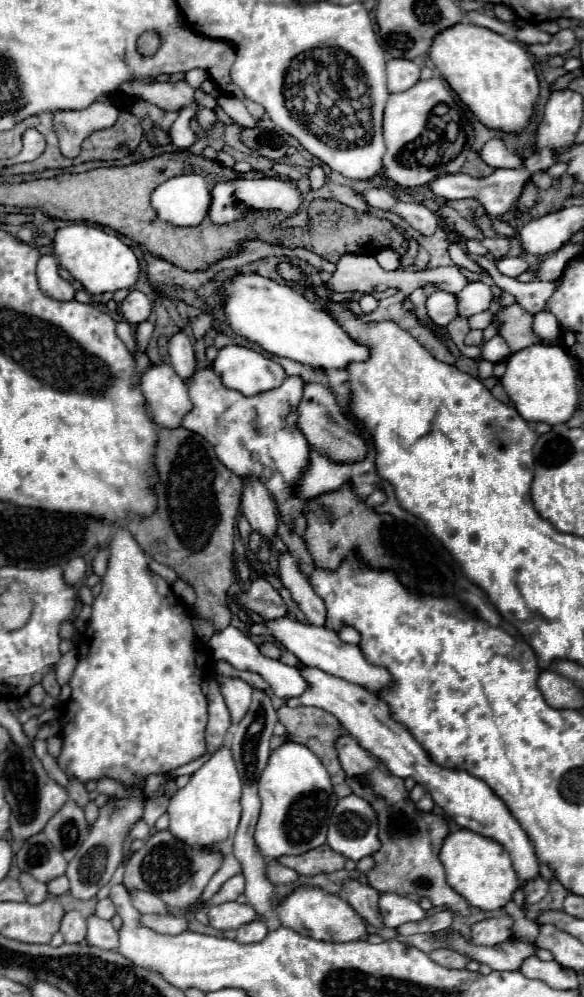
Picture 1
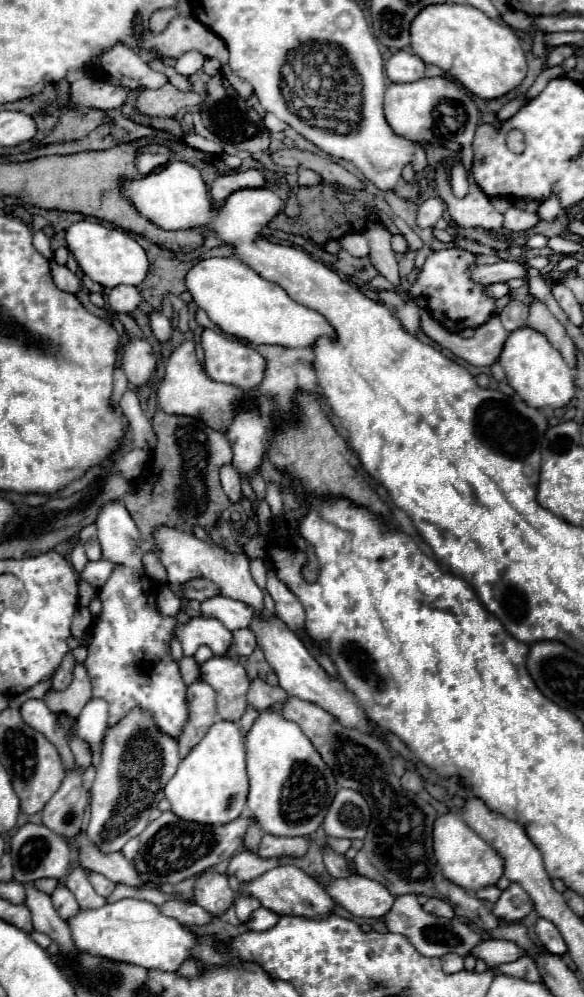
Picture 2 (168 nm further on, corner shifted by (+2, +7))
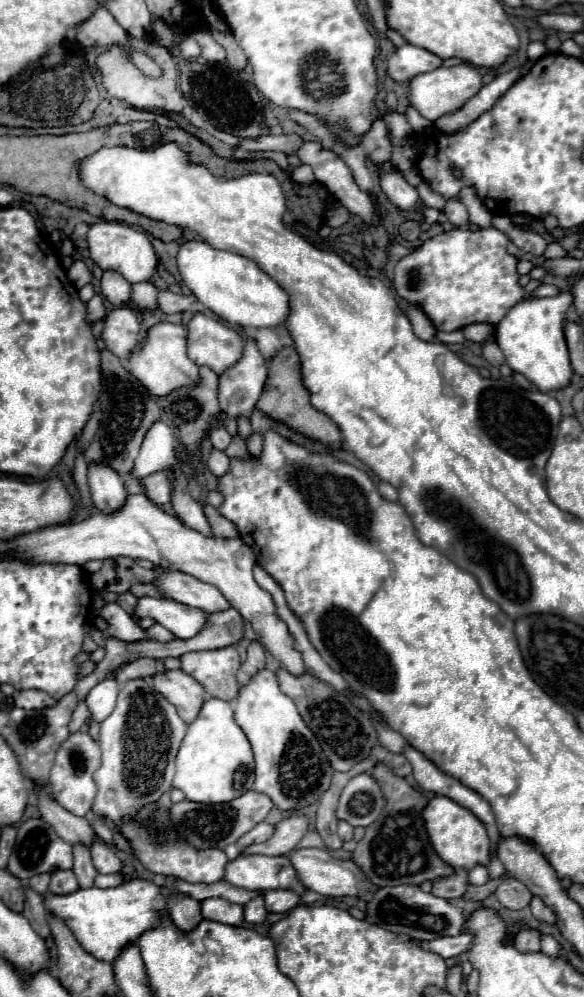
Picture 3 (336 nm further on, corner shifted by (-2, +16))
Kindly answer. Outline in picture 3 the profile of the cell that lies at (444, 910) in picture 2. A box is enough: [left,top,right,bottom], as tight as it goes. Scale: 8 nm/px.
[433,870,467,898]

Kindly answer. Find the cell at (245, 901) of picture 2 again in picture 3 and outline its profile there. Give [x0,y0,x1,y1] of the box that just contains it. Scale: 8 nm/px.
[245,896,269,924]

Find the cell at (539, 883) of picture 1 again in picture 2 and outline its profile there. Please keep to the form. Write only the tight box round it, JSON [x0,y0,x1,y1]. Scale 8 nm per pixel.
[493,883,533,923]

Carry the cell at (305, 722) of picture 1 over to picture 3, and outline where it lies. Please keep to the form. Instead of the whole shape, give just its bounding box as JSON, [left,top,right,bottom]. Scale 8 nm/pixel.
[237,640,265,684]

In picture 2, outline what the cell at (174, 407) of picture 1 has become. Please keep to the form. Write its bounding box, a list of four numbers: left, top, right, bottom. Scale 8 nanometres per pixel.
[121,339,157,387]

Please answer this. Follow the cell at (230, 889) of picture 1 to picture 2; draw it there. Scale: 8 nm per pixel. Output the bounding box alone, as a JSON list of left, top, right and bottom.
[225,851,279,883]

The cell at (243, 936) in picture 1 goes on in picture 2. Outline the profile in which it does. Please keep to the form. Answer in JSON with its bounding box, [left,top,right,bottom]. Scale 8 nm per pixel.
[245,907,279,931]

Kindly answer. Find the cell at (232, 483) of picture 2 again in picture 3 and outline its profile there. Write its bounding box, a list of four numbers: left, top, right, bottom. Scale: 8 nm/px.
[209,428,231,450]

